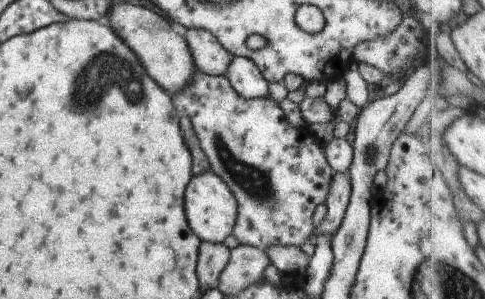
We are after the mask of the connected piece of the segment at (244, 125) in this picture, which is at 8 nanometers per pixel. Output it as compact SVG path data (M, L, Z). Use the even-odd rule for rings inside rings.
M195 70L187 88L169 94L175 112L185 112L197 142L207 157L209 169L217 174L236 200L236 219L232 235L238 244L253 246L262 251L267 246L295 246L300 248L307 236L314 234L311 216L315 207L324 204L332 170L320 144L309 136L301 136L291 126L279 105L267 98L241 98L231 88L225 76L211 76Z

